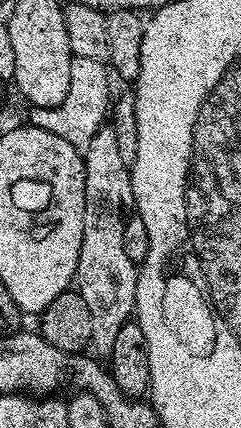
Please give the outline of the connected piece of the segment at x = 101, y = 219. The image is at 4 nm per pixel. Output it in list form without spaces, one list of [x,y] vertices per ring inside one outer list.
[[[103,125],[98,130],[96,137],[92,137],[92,145],[84,152],[84,158],[86,160],[84,169],[84,237],[80,245],[76,290],[84,297],[84,302],[88,305],[88,313],[92,313],[90,342],[93,350],[98,350],[99,356],[106,357],[109,356],[112,345],[116,342],[116,333],[120,333],[123,325],[131,322],[132,316],[135,314],[134,302],[136,301],[139,268],[132,261],[132,257],[128,257],[128,253],[124,253],[124,225],[128,216],[135,210],[134,190],[130,180],[130,167],[124,165],[113,126]]]

